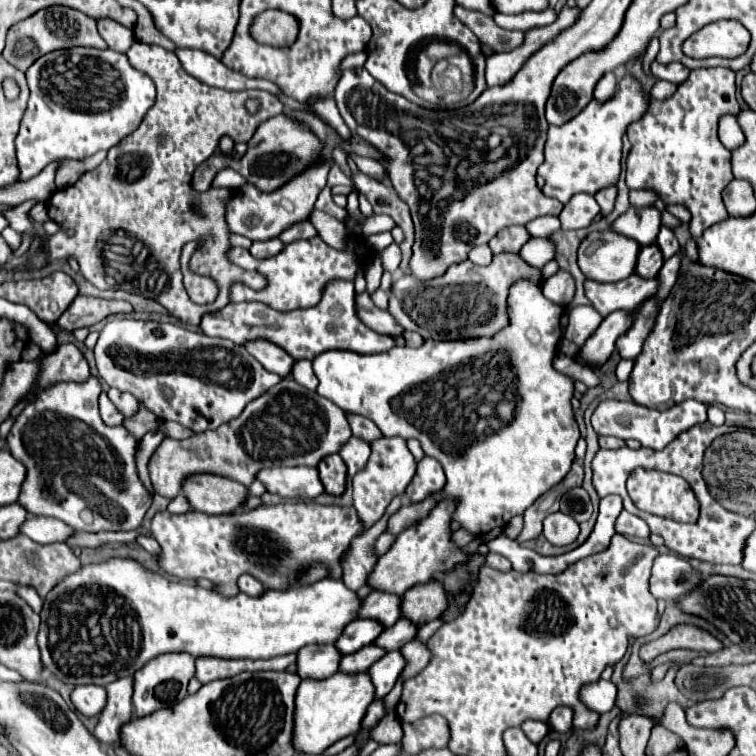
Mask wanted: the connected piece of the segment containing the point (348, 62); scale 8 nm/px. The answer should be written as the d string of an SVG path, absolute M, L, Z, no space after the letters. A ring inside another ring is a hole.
M361 52L361 54L351 54L351 56L347 56L347 58L343 60L343 64L341 64L341 70L363 66L363 64L365 64L365 60L367 60L367 54L365 54L365 52Z

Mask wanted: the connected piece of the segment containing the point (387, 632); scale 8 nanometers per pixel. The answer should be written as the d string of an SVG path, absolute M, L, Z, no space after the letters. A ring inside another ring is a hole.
M397 620L391 628L385 628L379 636L377 636L377 640L373 642L375 646L379 646L379 648L383 648L385 652L391 652L391 650L399 650L403 644L407 644L409 640L413 640L415 638L415 632L417 632L417 628L415 628L415 624L411 624L409 620Z

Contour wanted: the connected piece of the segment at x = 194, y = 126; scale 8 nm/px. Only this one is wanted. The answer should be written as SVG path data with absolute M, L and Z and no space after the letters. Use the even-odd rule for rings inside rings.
M135 42L127 50L127 58L131 66L145 72L155 82L157 100L145 114L139 128L109 150L103 164L91 172L85 172L75 186L57 190L51 196L47 214L61 230L53 236L41 238L39 250L27 260L23 272L43 270L51 260L77 260L81 274L99 290L121 288L127 292L137 292L165 306L169 314L179 318L183 324L197 326L205 312L215 312L229 302L231 282L243 282L253 290L263 290L267 286L267 278L257 272L245 272L225 258L225 252L231 244L227 240L229 228L225 224L223 202L231 198L233 192L227 188L211 188L209 192L199 194L191 188L191 176L195 168L203 164L203 160L215 154L221 136L227 134L235 142L249 142L261 122L283 112L283 104L265 90L227 92L221 88L211 88L187 74L177 56L161 46ZM249 98L259 100L259 110L255 114L249 114L245 108ZM193 204L199 208L199 212L193 212ZM67 230L75 230L75 234L67 236ZM115 230L125 230L129 236L135 236L143 242L143 250L147 250L147 260L143 264L147 270L139 270L139 280L133 278L133 282L121 284L105 280L101 250ZM187 264L201 276L189 272Z

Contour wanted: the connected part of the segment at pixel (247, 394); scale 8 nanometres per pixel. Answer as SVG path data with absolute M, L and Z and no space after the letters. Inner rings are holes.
M133 318L111 320L105 324L95 346L95 360L103 382L121 392L131 392L159 420L177 422L193 432L217 430L227 420L237 418L251 400L263 396L269 388L281 382L281 376L267 372L245 350L245 346L237 346L225 338L211 338L201 332L191 332L183 326Z

